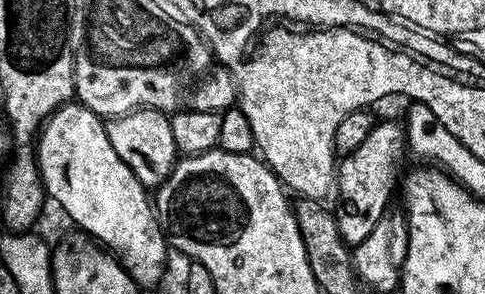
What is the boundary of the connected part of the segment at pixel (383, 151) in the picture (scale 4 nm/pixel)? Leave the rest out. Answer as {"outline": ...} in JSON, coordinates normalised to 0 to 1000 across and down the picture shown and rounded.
{"outline":[[[786,412],[771,415],[769,432],[763,449],[757,452],[755,476],[748,480],[744,493],[730,517],[724,517],[722,527],[701,534],[693,592],[699,599],[699,650],[703,636],[703,718],[697,714],[693,721],[695,762],[699,765],[699,793],[707,806],[707,820],[718,827],[722,844],[738,840],[748,820],[757,820],[757,803],[763,799],[765,779],[773,779],[773,765],[781,765],[781,752],[798,728],[804,714],[802,704],[802,673],[812,673],[814,663],[814,633],[821,626],[823,595],[819,609],[819,551],[825,548],[827,537],[839,527],[839,476],[835,466],[835,435],[829,429],[825,415],[819,418],[786,418]]]}

